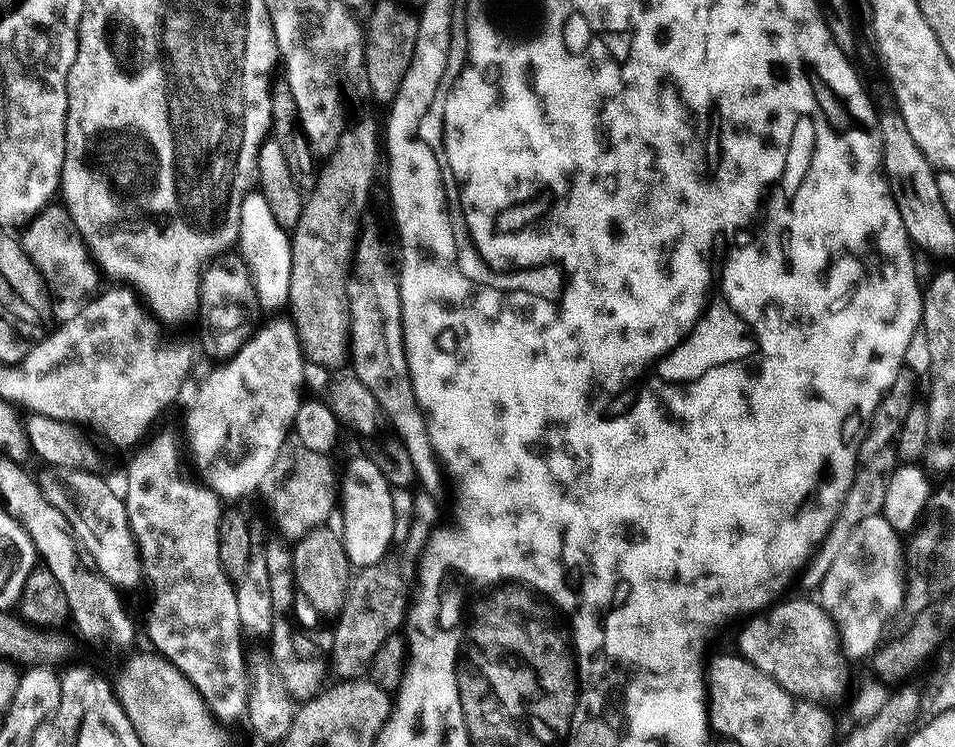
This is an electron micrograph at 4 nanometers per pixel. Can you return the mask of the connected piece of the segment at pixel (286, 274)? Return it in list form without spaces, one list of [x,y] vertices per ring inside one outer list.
[[[258,190],[249,192],[244,199],[238,252],[244,257],[244,263],[250,270],[261,309],[268,311],[269,308],[272,312],[278,311],[279,308],[287,309],[290,294],[292,242],[286,229],[278,226],[278,222],[274,222],[274,214],[270,214],[270,206],[266,206],[266,198]]]

